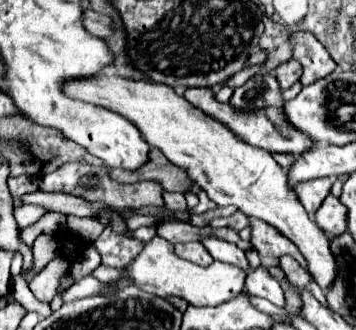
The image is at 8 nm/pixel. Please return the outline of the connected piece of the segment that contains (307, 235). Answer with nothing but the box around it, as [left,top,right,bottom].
[62,75,336,289]

